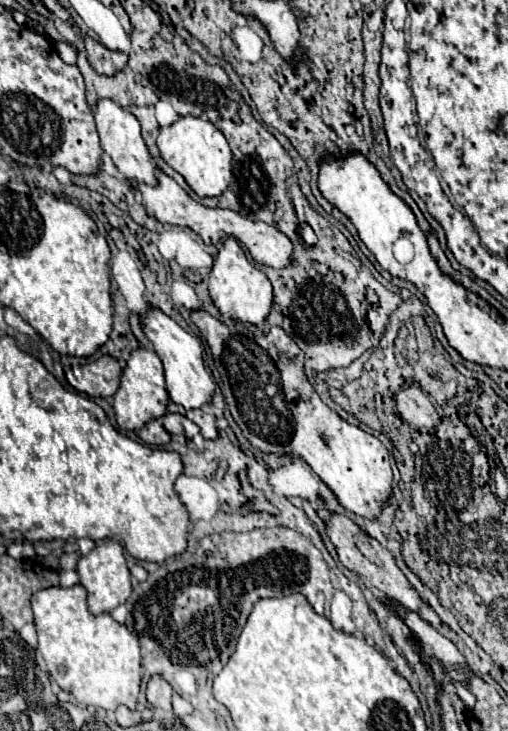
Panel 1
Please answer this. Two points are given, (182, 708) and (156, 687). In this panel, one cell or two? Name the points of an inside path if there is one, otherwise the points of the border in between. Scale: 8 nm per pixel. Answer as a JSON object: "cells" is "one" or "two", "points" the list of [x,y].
{"cells":"two","points":[[172,715],[173,692]]}

